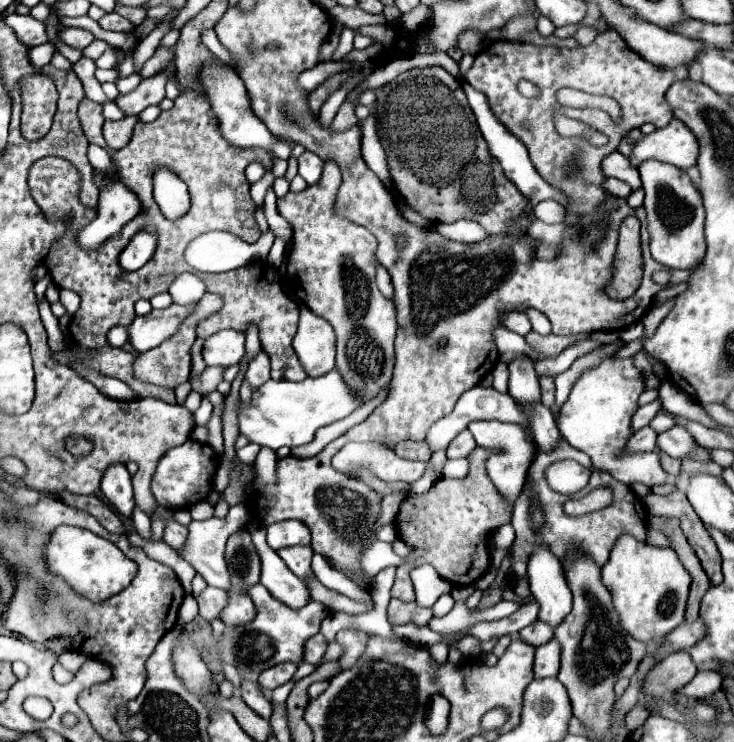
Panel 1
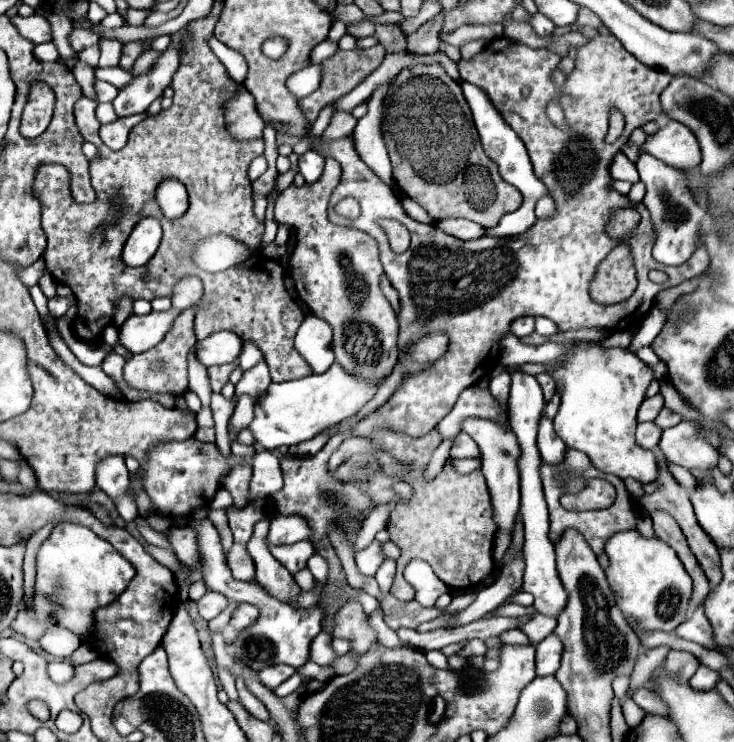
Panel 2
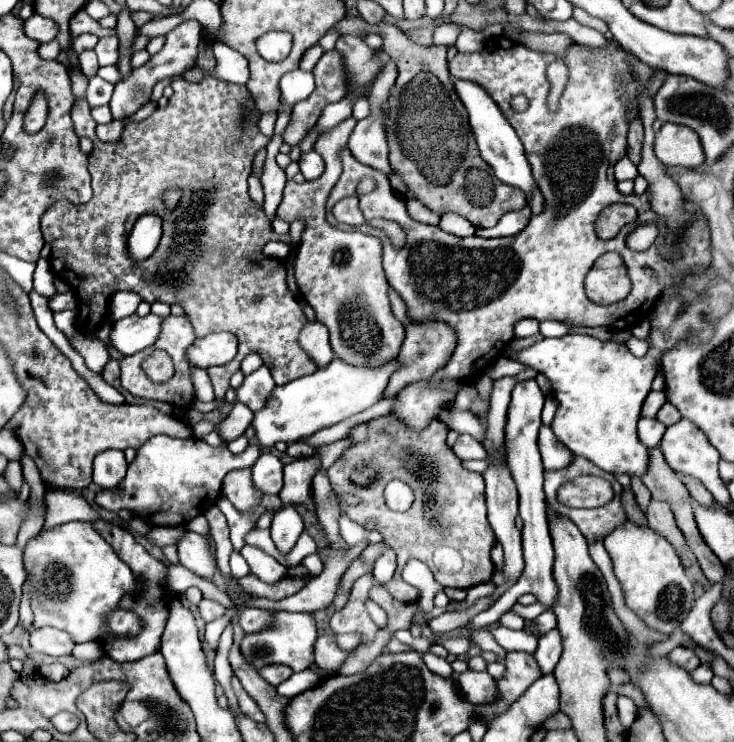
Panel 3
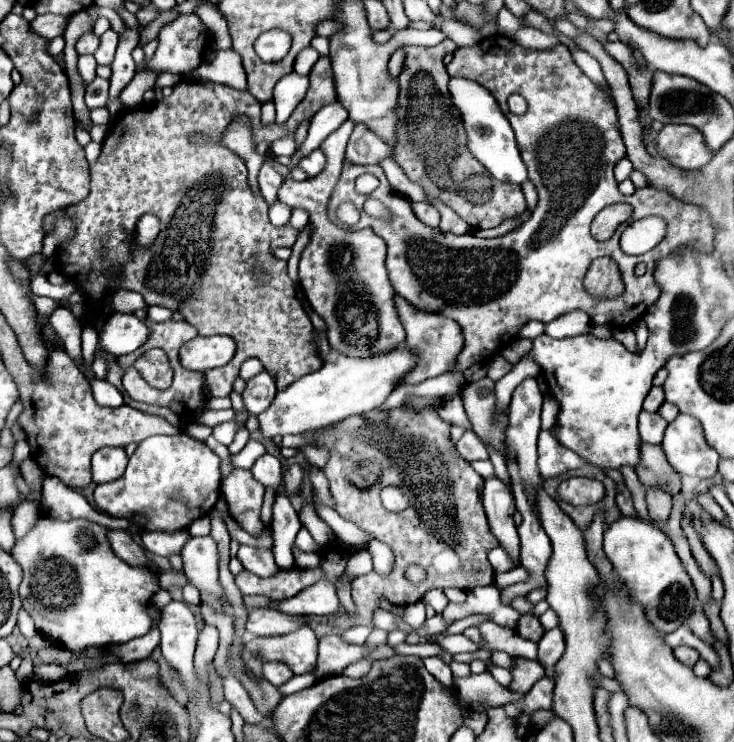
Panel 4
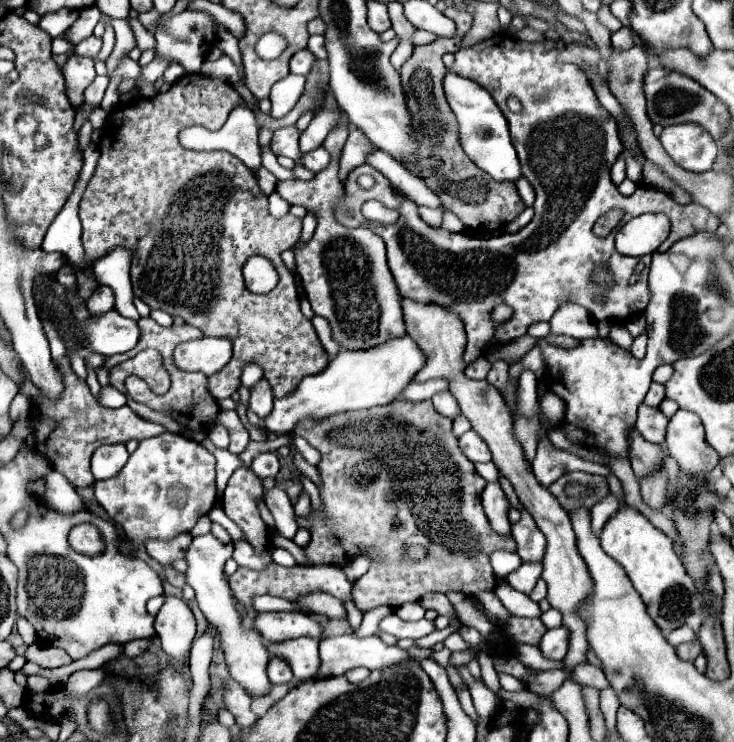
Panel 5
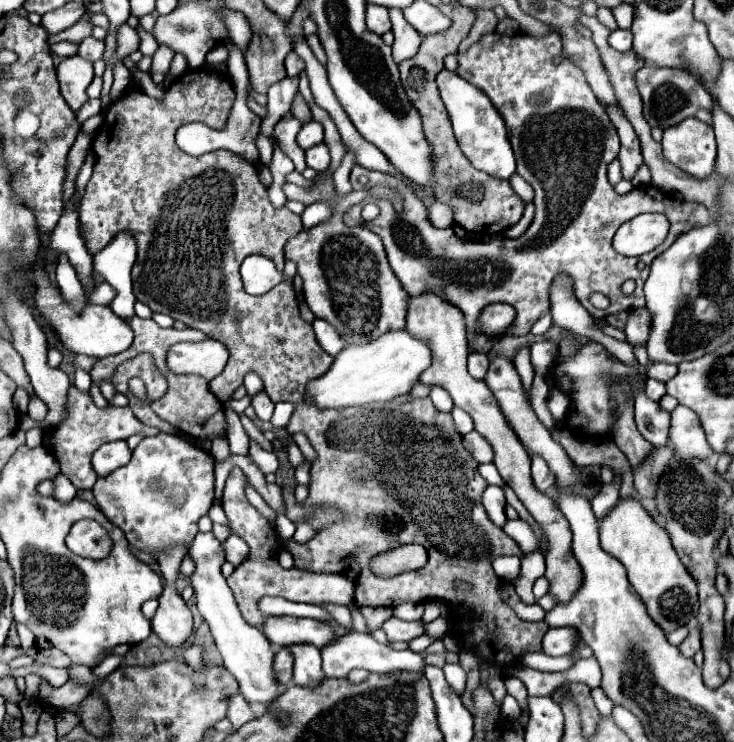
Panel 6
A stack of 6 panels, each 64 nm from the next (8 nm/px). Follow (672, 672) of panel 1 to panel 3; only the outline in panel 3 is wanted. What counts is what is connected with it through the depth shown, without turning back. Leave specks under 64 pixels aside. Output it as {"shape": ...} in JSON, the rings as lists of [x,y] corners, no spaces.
{"shape":[[[674,648],[670,654],[668,654],[668,658],[672,660],[672,662],[676,662],[676,664],[680,664],[682,668],[686,668],[688,672],[692,672],[698,664],[700,664],[700,660],[698,660],[698,656],[690,650],[690,648]]]}

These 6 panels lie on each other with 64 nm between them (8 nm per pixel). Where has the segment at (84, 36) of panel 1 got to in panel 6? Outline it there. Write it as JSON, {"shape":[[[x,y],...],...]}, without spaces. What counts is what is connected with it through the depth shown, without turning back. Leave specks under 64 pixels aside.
{"shape":[[[88,36],[80,42],[80,48],[78,48],[78,56],[84,58],[84,60],[100,60],[104,54],[104,42],[102,40],[96,40],[94,36]]]}

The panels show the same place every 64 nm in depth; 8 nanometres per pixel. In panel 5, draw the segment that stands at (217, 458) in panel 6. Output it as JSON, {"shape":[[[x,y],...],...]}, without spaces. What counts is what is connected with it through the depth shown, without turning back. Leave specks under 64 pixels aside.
{"shape":[[[216,424],[214,426],[214,430],[210,430],[208,432],[208,438],[212,440],[212,444],[216,446],[216,448],[222,448],[222,450],[226,450],[228,448],[228,430],[224,428],[224,426],[220,426],[220,424]]]}

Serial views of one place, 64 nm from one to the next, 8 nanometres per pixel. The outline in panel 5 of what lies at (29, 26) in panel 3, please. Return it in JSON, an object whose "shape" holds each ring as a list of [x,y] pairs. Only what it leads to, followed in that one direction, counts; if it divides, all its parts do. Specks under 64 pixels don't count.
{"shape":[[[64,8],[64,10],[52,12],[52,14],[44,14],[38,26],[44,32],[48,32],[52,38],[56,38],[56,36],[62,36],[78,20],[78,16],[80,16],[80,10]]]}

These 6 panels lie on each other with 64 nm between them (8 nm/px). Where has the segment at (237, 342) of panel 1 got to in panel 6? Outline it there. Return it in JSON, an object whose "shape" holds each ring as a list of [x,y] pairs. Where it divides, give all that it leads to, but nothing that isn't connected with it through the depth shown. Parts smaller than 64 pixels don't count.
{"shape":[[[216,340],[204,342],[180,342],[168,350],[168,368],[174,374],[196,374],[206,380],[216,378],[226,362],[228,350]]]}

